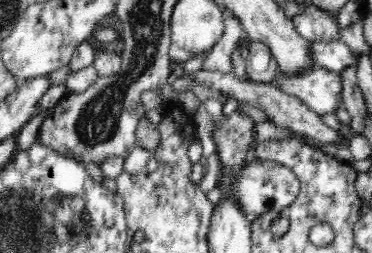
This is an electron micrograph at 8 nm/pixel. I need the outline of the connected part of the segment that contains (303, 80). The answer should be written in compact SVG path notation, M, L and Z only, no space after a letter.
M314 66L310 70L307 70L304 73L301 73L297 77L286 77L286 73L280 72L277 73L277 79L272 83L275 88L278 88L293 97L298 97L305 105L308 105L309 109L312 109L316 114L324 116L328 113L336 114L340 106L342 106L342 85L341 85L341 76L339 73L329 71L322 67Z

